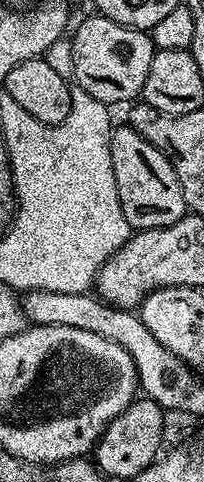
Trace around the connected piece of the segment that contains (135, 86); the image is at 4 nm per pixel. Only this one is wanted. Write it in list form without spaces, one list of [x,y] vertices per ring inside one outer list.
[[[91,16],[70,37],[75,84],[80,85],[86,95],[109,107],[120,105],[123,101],[135,102],[143,94],[146,74],[157,51],[156,45],[145,30],[131,29],[122,23],[114,23],[108,17]]]

